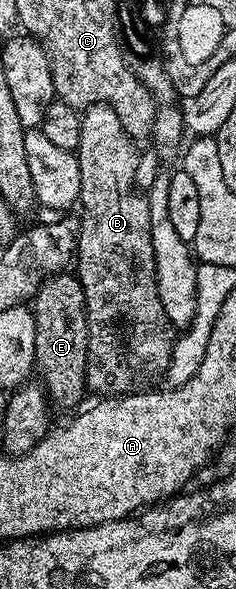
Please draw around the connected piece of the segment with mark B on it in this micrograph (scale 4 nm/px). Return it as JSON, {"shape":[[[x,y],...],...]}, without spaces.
{"shape":[[[99,105],[88,107],[81,112],[82,128],[80,129],[80,145],[77,149],[78,164],[80,165],[80,207],[86,210],[84,218],[81,220],[81,231],[78,235],[78,248],[76,254],[76,274],[80,285],[84,289],[84,301],[86,302],[86,324],[88,325],[88,349],[86,350],[86,390],[98,397],[117,397],[133,392],[136,385],[145,375],[160,376],[167,370],[170,359],[173,357],[173,347],[176,340],[176,328],[170,323],[168,316],[164,313],[164,307],[160,303],[160,295],[157,292],[156,257],[153,256],[152,249],[152,228],[149,220],[149,201],[146,197],[133,199],[130,190],[135,190],[136,169],[140,158],[139,144],[124,129],[118,114],[109,105]]]}

